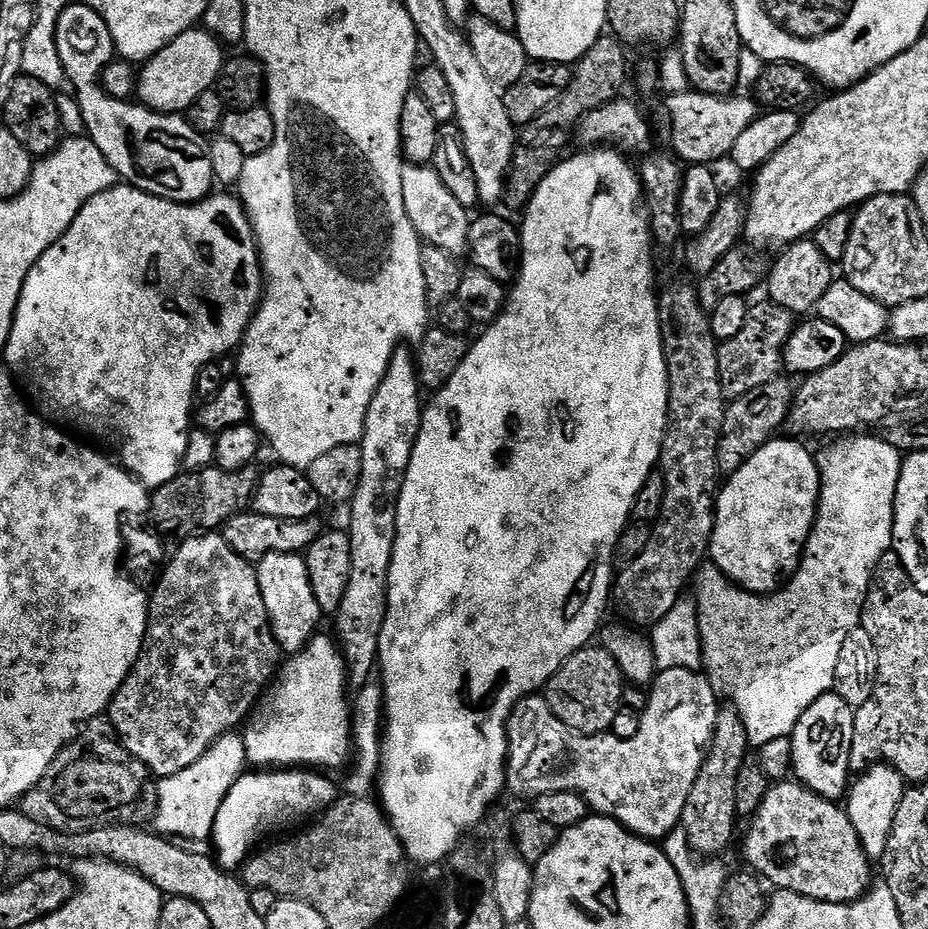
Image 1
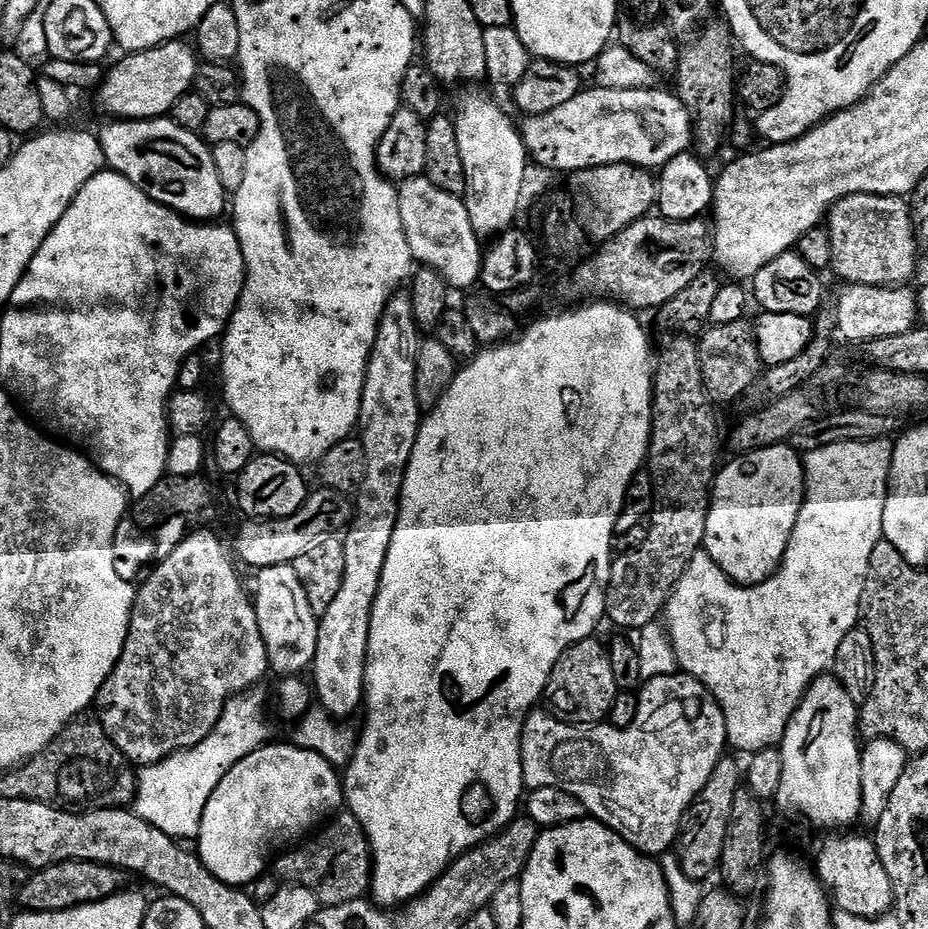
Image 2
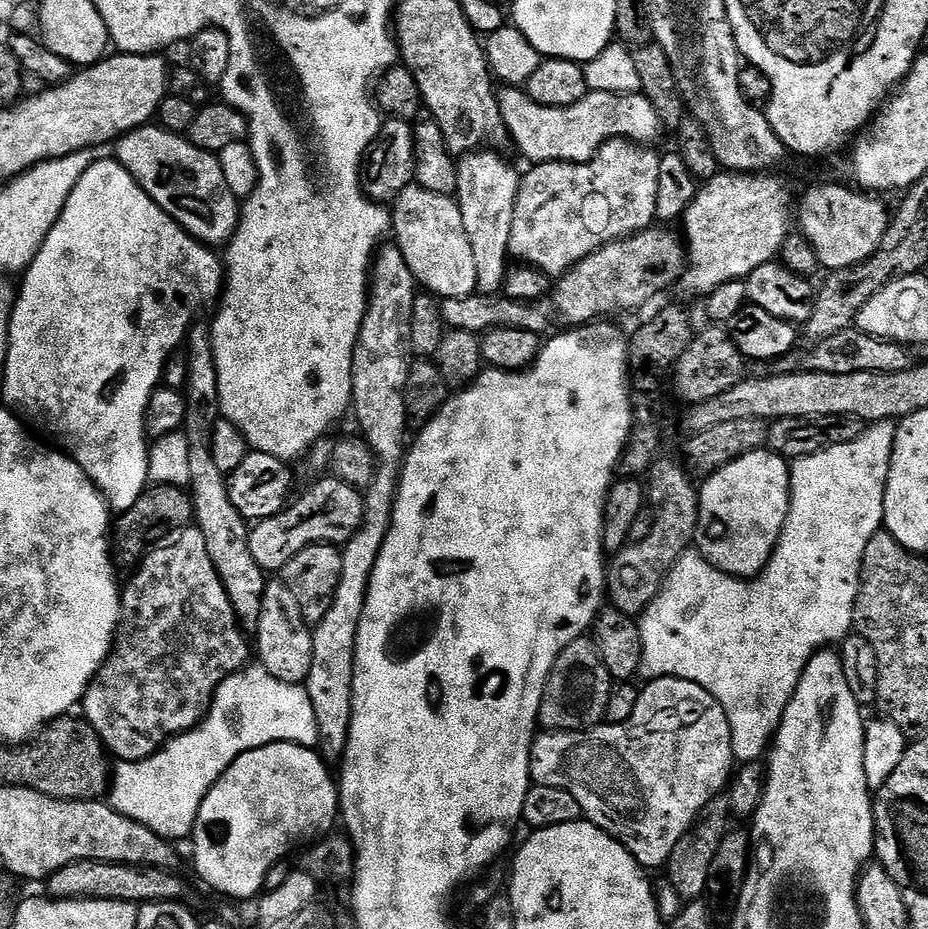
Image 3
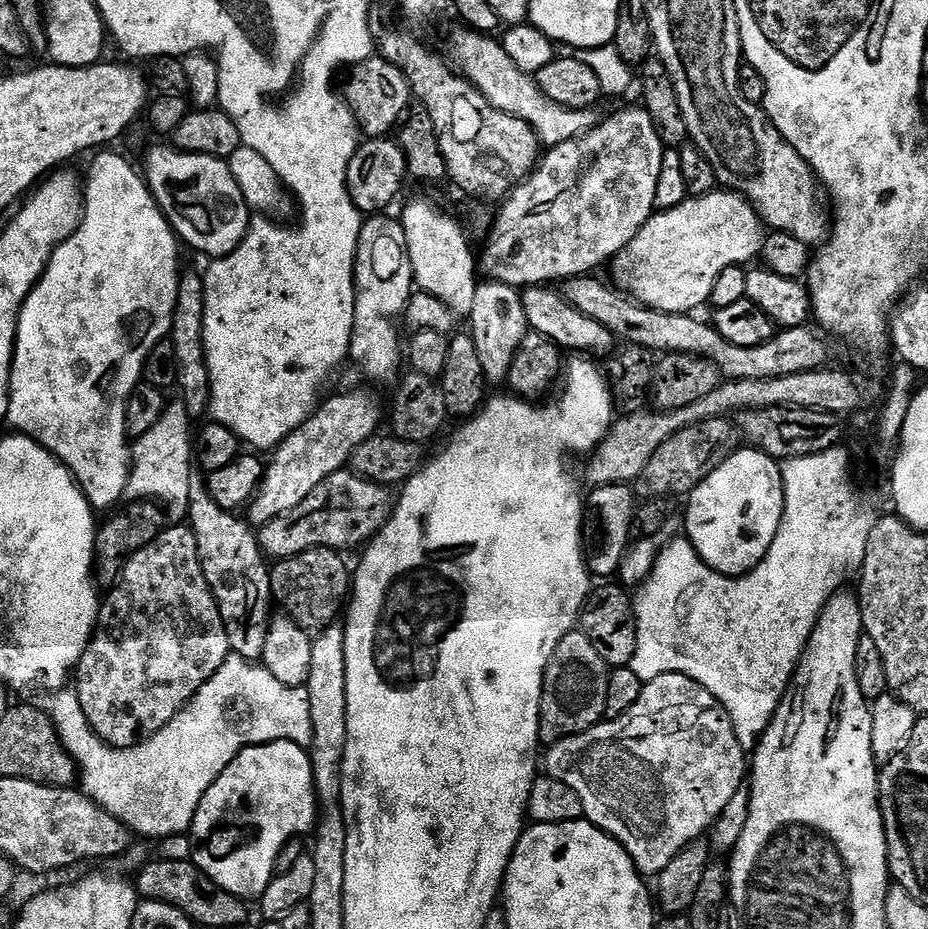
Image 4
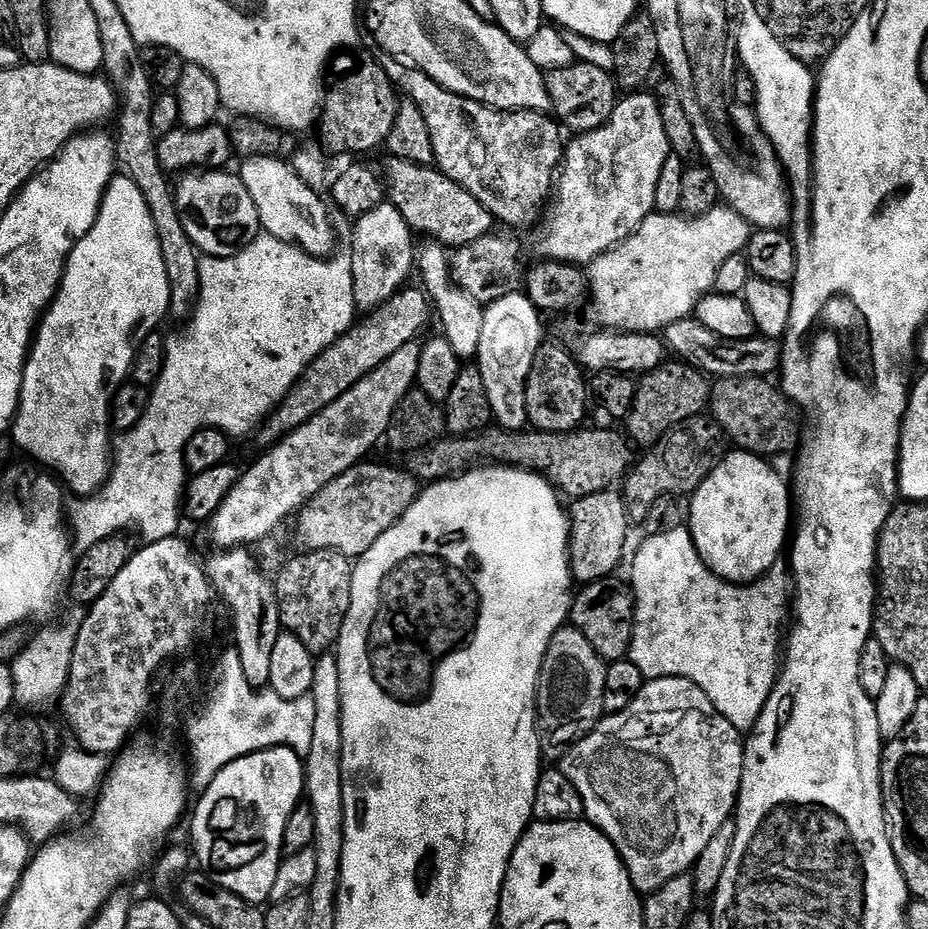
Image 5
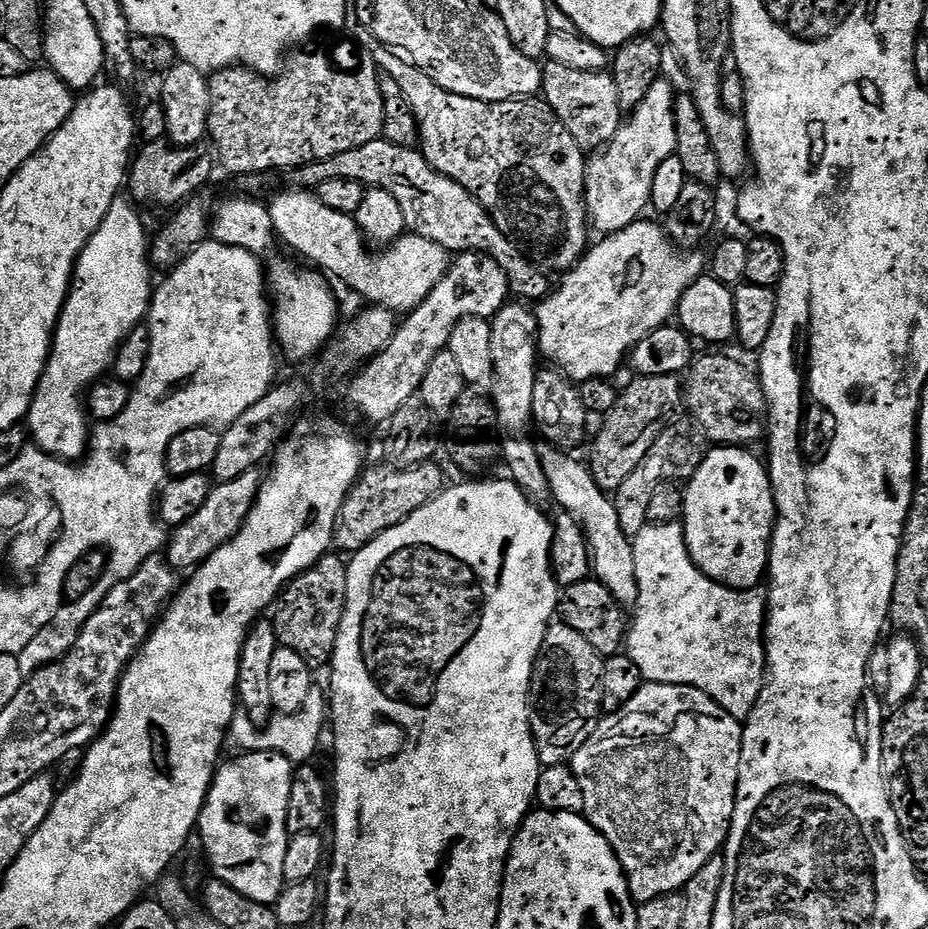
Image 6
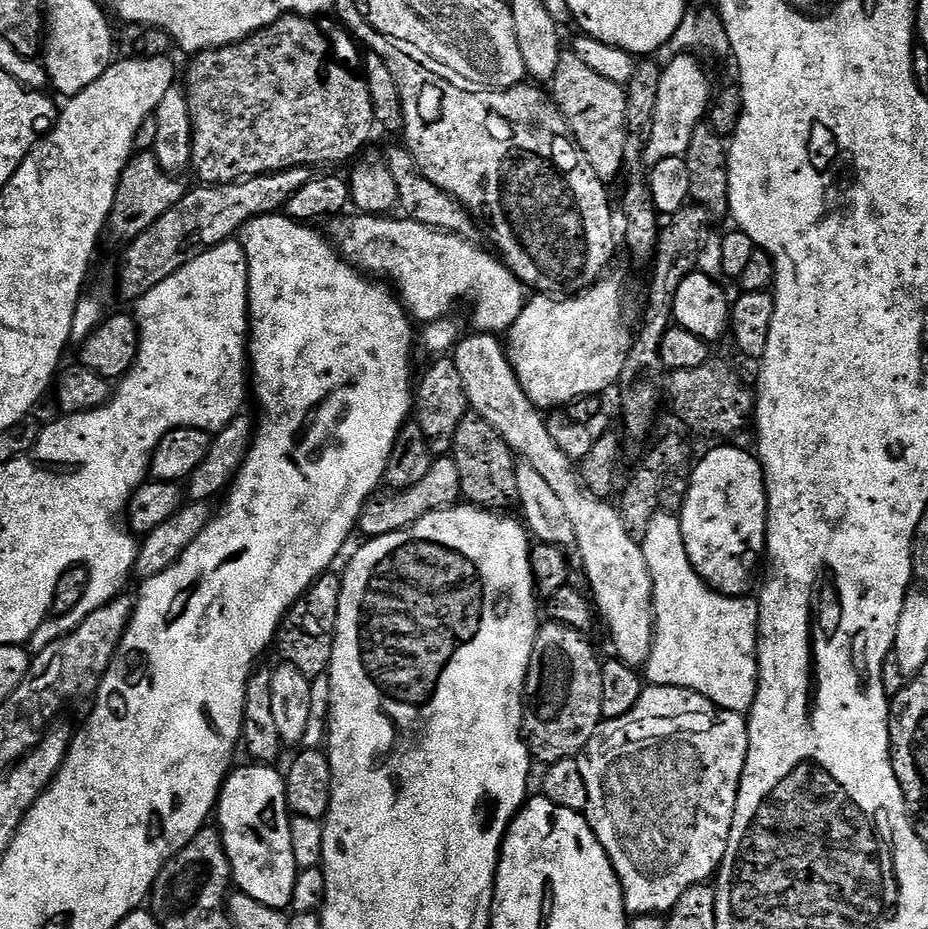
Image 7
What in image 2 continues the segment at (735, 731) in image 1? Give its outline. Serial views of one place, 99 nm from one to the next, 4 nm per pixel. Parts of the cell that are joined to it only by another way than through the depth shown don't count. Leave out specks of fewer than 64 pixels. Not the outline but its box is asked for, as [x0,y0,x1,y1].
[674,758,742,882]

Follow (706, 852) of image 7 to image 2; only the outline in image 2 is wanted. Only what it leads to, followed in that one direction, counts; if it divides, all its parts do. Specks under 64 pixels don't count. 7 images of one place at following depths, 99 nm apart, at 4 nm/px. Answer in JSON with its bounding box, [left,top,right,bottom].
[520,674,729,858]

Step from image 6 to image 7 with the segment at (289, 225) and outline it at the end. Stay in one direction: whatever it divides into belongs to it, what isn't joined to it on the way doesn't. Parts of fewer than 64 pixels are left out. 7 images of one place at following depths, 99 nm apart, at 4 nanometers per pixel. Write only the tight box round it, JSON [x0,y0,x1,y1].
[334,214,526,334]

